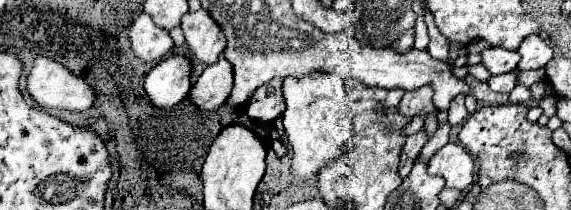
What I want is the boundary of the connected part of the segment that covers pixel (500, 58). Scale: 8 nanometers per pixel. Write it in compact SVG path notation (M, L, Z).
M489 47L481 53L481 63L487 67L491 75L507 73L513 71L519 63L519 53L517 51L507 51L501 47Z

